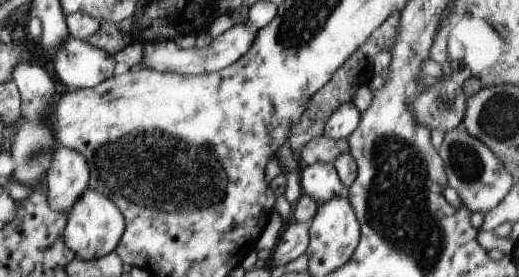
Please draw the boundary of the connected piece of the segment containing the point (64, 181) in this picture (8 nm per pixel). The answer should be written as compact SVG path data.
M59 146L52 155L52 165L42 177L48 205L54 213L68 213L88 188L90 169L86 157L78 151Z

